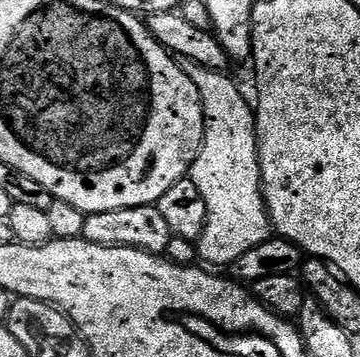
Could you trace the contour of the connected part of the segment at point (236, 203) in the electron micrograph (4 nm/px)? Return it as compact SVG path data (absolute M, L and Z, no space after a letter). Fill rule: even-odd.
M178 58L178 67L190 77L192 84L196 84L206 117L202 147L188 175L196 188L200 188L204 204L208 204L206 227L196 243L198 256L203 263L229 264L272 236L270 214L262 198L258 132L254 128L256 114L251 103L249 106L238 91L237 84L225 78L225 73L209 70L187 58Z

